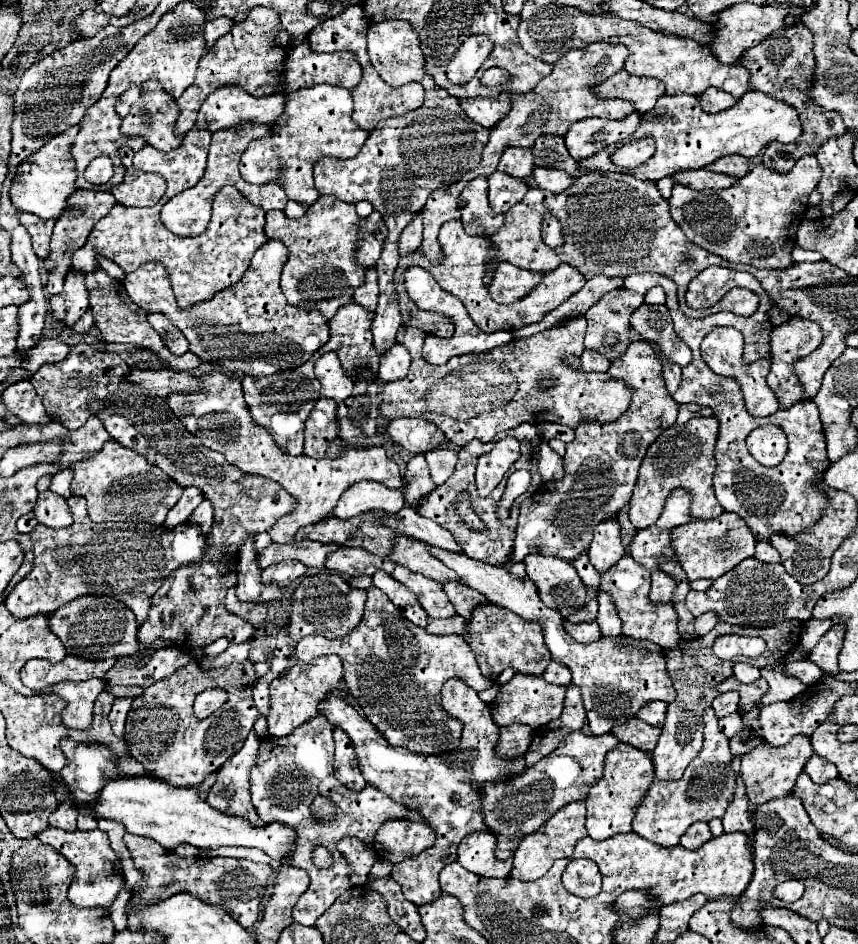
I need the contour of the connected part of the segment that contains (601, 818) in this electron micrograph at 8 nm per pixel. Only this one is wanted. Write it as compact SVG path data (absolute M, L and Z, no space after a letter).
M618 743L614 749L610 749L604 761L604 777L592 787L588 795L588 835L596 841L604 841L618 833L630 833L636 805L640 805L640 801L644 799L644 793L652 781L654 765L648 753L642 753L628 743Z

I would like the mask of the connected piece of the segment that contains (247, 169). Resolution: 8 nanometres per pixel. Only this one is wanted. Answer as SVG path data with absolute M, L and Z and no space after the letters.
M314 85L286 95L286 101L288 105L280 115L280 121L270 127L270 137L250 141L246 147L246 153L240 161L240 173L248 183L278 183L286 191L288 199L310 207L320 197L312 177L314 163L320 157L356 157L370 133L352 121L352 97L348 89L334 85Z

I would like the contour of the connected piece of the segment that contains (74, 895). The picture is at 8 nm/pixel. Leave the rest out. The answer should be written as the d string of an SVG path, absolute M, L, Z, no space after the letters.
M48 827L46 831L38 833L36 837L42 843L52 845L58 853L62 853L76 867L74 881L68 889L68 899L76 907L104 907L104 909L108 909L112 905L116 893L124 885L124 875L122 875L120 863L116 863L116 855L110 847L110 841L108 841L106 833L102 833L100 829L68 833L68 831L62 831L62 829Z

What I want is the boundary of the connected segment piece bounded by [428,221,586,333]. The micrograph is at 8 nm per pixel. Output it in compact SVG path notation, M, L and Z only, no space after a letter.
M448 221L440 229L438 243L442 247L444 259L440 263L432 265L428 271L432 273L432 277L438 281L438 285L446 293L450 293L450 295L454 295L462 301L462 305L466 307L472 321L484 333L494 333L494 331L500 331L500 329L502 331L516 331L524 325L538 323L540 319L544 319L544 315L548 315L552 309L556 309L566 299L570 299L574 293L578 293L586 283L586 279L574 267L560 265L558 269L546 273L542 283L530 295L526 295L524 299L520 299L512 305L500 305L490 297L488 291L484 291L484 285L482 285L482 277L484 277L484 271L486 271L486 261L488 261L488 255L492 253L488 239L466 235L466 231L462 229L462 221Z

